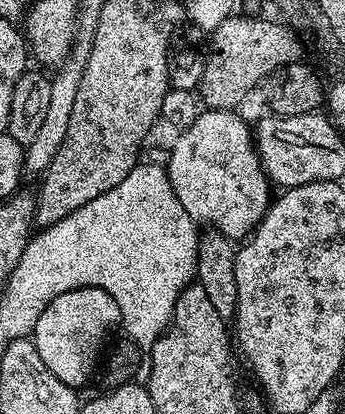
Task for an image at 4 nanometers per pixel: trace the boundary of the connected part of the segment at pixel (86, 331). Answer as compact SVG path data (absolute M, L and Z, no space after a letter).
M75 288L71 292L63 292L63 296L55 296L55 300L43 308L43 316L39 316L31 337L39 357L51 373L63 380L63 384L81 388L88 380L109 333L118 329L120 320L119 304L115 304L103 288Z

